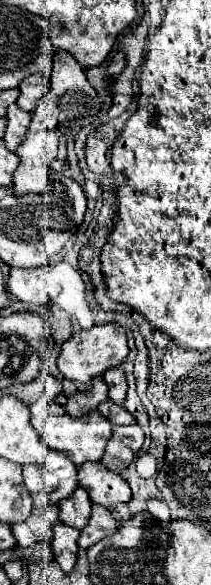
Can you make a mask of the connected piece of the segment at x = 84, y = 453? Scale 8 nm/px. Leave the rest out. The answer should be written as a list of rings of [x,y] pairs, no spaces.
[[[97,410],[91,412],[91,414],[85,414],[81,418],[71,418],[71,416],[63,414],[63,416],[47,416],[47,420],[45,420],[45,418],[35,418],[35,414],[33,414],[31,422],[37,428],[37,432],[41,434],[43,442],[49,448],[53,448],[53,450],[47,450],[45,462],[41,462],[38,465],[47,464],[51,468],[57,468],[57,464],[61,460],[59,456],[69,458],[69,462],[73,462],[73,466],[77,466],[77,472],[81,464],[85,464],[85,462],[99,462],[101,456],[103,456],[105,444],[111,438],[111,424],[109,424],[109,420],[105,420],[105,416],[101,416]]]

